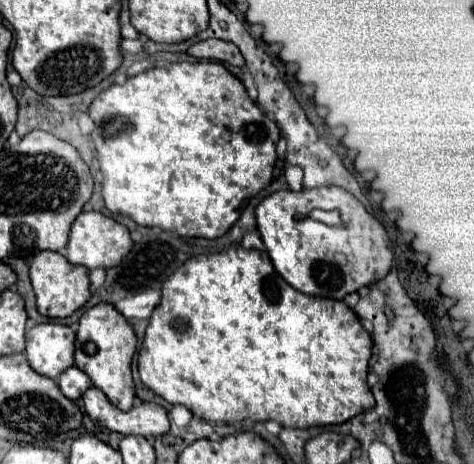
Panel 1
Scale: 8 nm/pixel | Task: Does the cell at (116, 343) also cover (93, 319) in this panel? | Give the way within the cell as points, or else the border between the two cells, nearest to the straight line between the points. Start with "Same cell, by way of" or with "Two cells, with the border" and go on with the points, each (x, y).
Same cell, by way of (93, 328)

